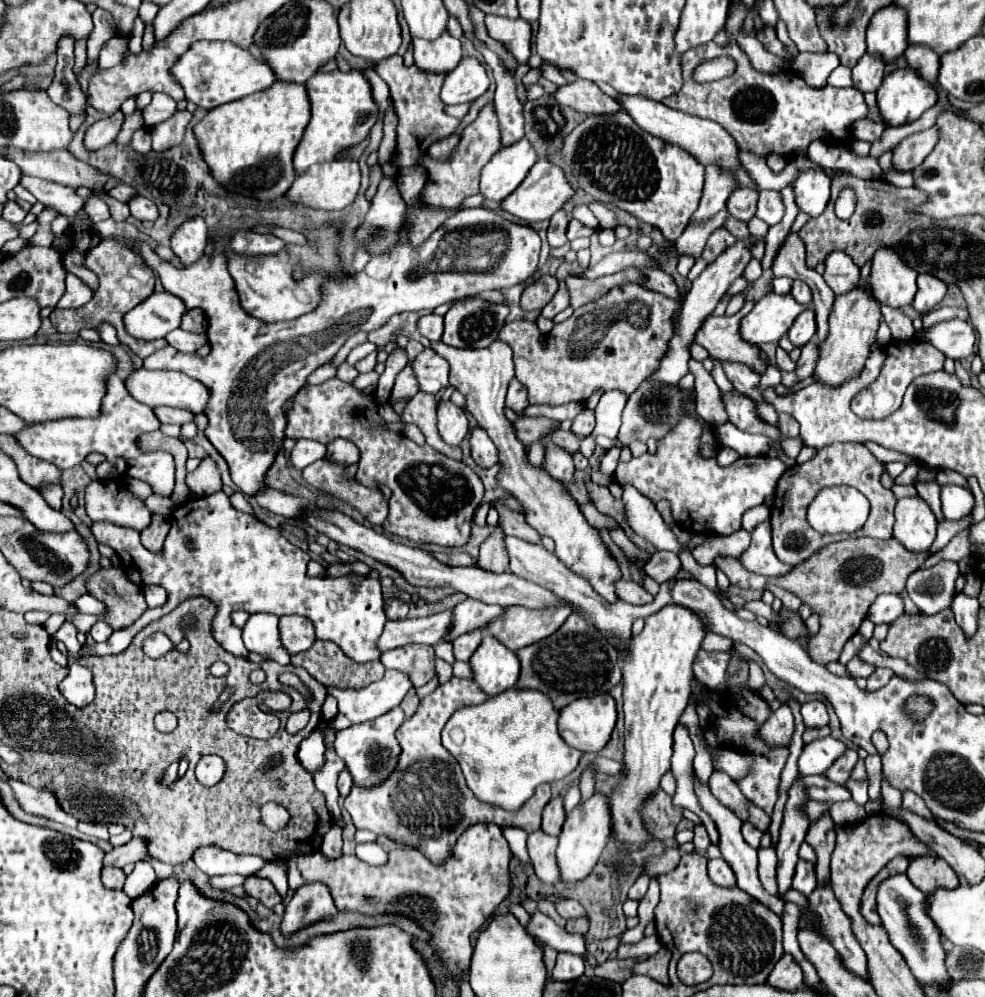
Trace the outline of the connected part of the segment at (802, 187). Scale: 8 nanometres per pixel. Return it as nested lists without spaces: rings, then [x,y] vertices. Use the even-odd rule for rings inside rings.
[[[808,169],[794,181],[796,205],[810,217],[818,217],[830,201],[830,177],[822,169]]]

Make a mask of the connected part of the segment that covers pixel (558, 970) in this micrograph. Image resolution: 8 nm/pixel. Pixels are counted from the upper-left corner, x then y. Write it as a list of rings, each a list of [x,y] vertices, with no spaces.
[[[558,953],[556,967],[552,971],[554,981],[570,981],[584,975],[584,959],[572,953]]]

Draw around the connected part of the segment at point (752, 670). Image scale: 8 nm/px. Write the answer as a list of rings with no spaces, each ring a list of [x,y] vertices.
[[[750,661],[749,663],[749,680],[748,685],[753,689],[760,690],[765,684],[765,677],[759,664],[755,661]]]

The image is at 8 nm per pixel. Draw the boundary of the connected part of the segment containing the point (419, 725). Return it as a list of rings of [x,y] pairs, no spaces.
[[[452,677],[446,685],[440,685],[436,691],[426,695],[416,713],[408,717],[396,733],[402,753],[398,755],[394,773],[390,773],[382,785],[374,785],[370,789],[354,785],[350,795],[344,799],[344,807],[352,815],[356,829],[370,829],[376,835],[386,835],[394,843],[416,847],[436,865],[442,865],[442,861],[450,857],[454,841],[458,841],[458,835],[462,835],[468,825],[488,821],[502,827],[518,827],[526,833],[540,829],[542,811],[550,801],[550,785],[540,785],[534,797],[516,813],[480,803],[474,793],[470,793],[458,761],[454,761],[440,743],[440,731],[454,711],[466,705],[484,703],[486,699],[488,697],[472,679],[458,677]]]

